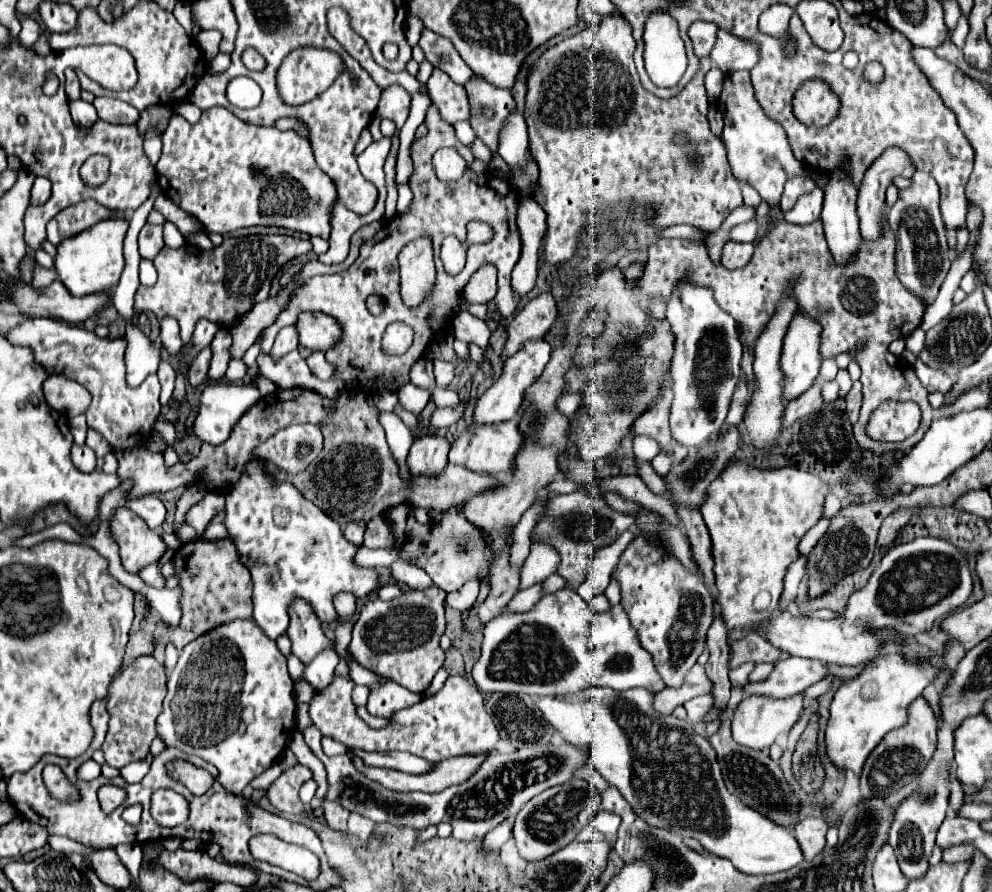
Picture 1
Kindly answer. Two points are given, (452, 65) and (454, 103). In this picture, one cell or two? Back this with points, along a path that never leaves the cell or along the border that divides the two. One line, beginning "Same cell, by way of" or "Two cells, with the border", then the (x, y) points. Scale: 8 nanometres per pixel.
Two cells, with the border (434, 68), (440, 69), (442, 72), (445, 72), (456, 84), (463, 86)

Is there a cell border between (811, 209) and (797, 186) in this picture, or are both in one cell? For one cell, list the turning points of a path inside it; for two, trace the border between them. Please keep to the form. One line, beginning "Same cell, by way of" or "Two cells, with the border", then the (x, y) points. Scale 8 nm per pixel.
Two cells, with the border (782, 212), (787, 212), (791, 207), (794, 207), (800, 196), (810, 193), (816, 186)

